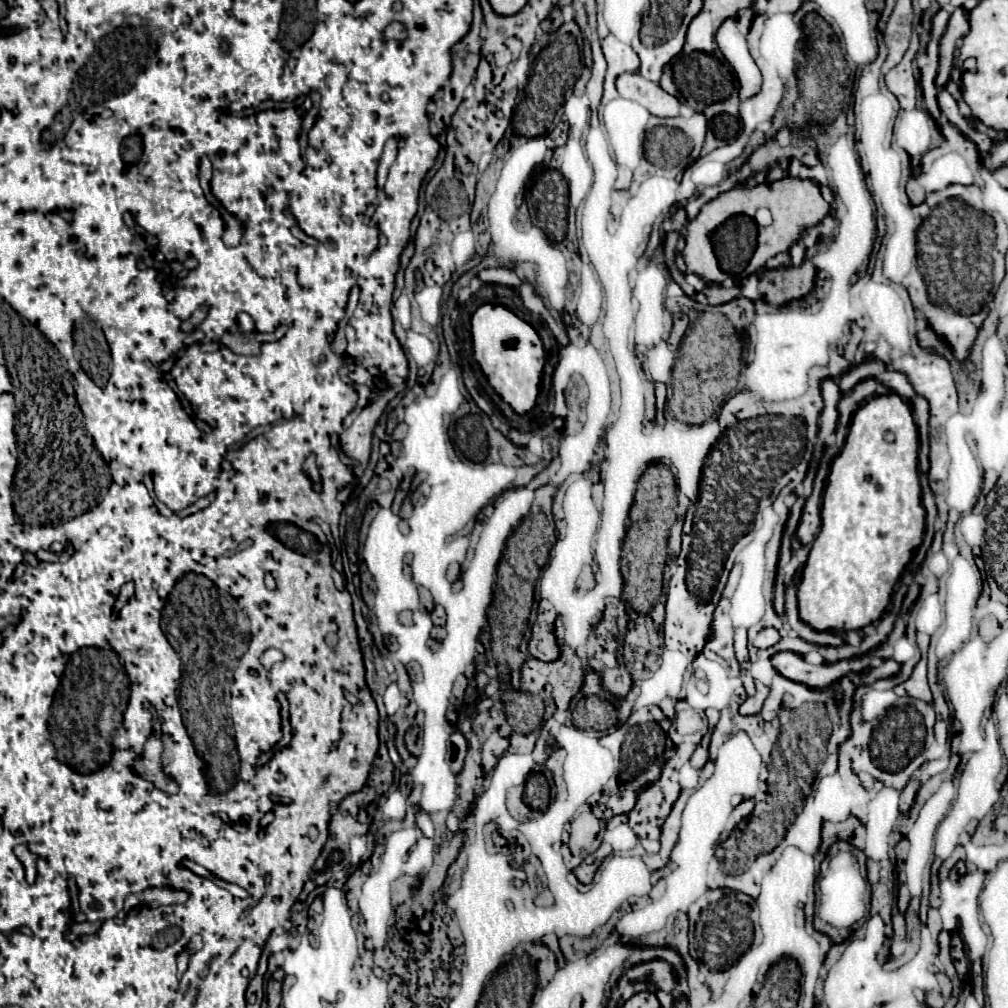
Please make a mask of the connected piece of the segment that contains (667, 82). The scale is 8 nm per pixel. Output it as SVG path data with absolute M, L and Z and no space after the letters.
M671 63L664 67L664 71L660 79L660 86L670 95L674 95L677 97L680 97L681 95L674 83Z

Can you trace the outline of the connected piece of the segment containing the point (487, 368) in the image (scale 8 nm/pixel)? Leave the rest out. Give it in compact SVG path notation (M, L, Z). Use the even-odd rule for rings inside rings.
M482 305L472 315L474 357L480 363L492 389L518 413L528 413L538 399L538 387L544 373L544 346L536 331L502 305ZM508 341L514 345L506 347Z

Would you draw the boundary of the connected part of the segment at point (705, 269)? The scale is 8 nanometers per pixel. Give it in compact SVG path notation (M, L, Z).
M786 177L782 181L776 181L774 185L756 185L756 187L744 187L744 185L736 185L732 191L718 195L716 199L712 199L710 203L706 203L702 207L702 211L698 213L696 219L692 219L688 223L688 235L686 235L686 247L684 247L684 261L686 261L686 273L696 273L700 279L704 279L706 283L724 283L730 275L724 273L718 265L718 259L712 251L712 233L722 227L726 223L728 217L736 217L736 215L748 215L750 219L754 219L754 213L766 207L772 213L772 225L770 227L758 227L758 237L756 237L756 249L752 253L752 257L748 259L748 267L744 269L740 279L746 279L754 273L758 273L766 261L778 253L788 251L792 245L796 245L800 241L800 237L804 235L806 229L818 225L830 211L830 205L822 199L818 185L814 185L810 179L792 179Z

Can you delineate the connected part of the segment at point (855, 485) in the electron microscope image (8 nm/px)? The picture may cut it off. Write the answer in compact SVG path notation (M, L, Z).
M894 393L872 397L854 413L846 443L828 475L822 503L822 529L810 549L798 583L802 621L816 627L816 631L860 631L878 621L890 603L894 585L922 543L924 517L926 511L922 507L918 477L918 429L912 413L904 399Z

